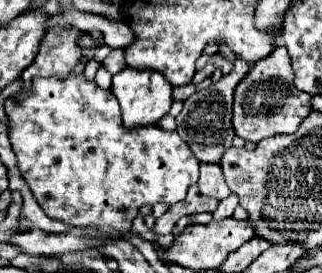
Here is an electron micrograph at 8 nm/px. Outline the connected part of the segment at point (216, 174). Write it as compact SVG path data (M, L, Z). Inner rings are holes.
M201 163L201 175L197 185L203 195L215 197L215 199L225 199L231 193L225 183L221 167L215 163Z

